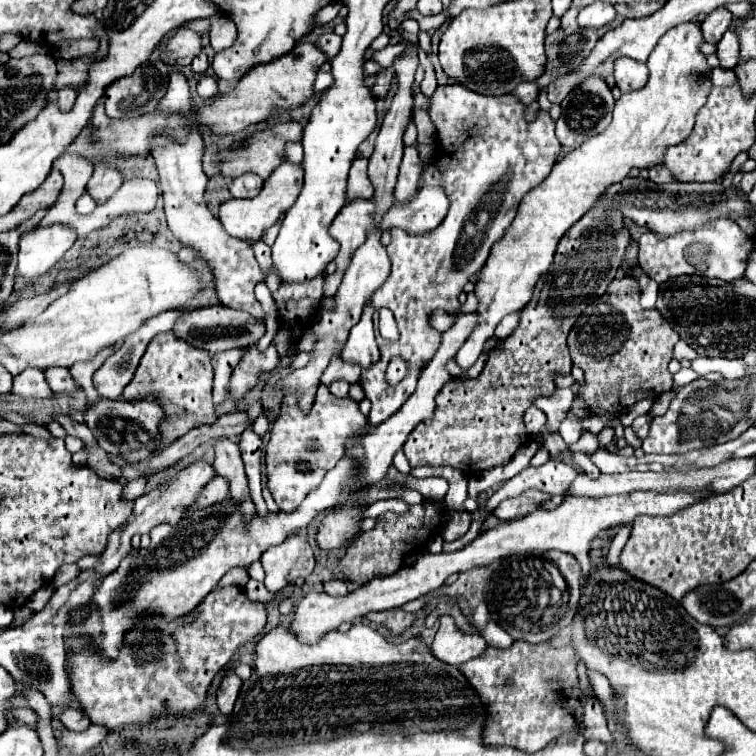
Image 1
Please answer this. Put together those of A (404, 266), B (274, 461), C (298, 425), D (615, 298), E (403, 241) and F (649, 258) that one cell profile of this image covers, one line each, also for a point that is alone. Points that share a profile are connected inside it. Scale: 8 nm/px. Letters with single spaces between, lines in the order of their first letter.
A E
B C
D
F

